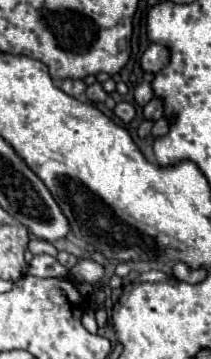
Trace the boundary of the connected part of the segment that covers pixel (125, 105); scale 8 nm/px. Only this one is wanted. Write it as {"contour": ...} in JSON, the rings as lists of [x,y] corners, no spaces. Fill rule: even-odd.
{"contour":[[[119,102],[113,112],[115,112],[115,116],[117,116],[121,122],[125,122],[125,124],[129,124],[129,122],[133,120],[133,116],[135,116],[135,108],[133,108],[133,104],[129,104],[129,102]]]}

